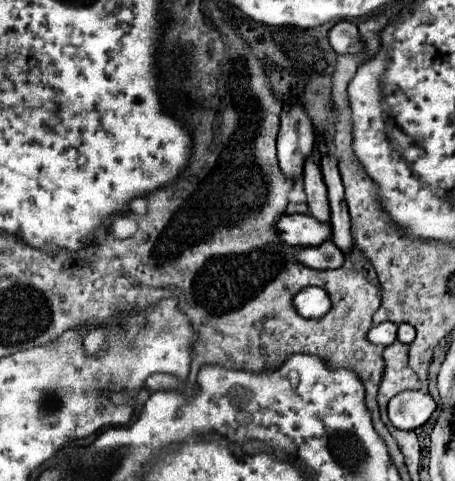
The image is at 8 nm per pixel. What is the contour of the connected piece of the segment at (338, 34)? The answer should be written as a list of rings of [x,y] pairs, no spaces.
[[[348,20],[336,22],[328,32],[328,40],[330,40],[334,52],[338,52],[338,54],[354,54],[354,52],[362,50],[358,28],[356,28],[356,24],[352,24]]]

